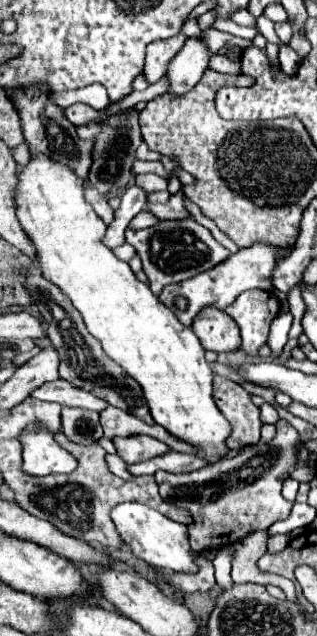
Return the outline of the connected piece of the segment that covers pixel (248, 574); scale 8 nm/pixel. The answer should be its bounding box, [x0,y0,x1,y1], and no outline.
[231,530,296,601]

